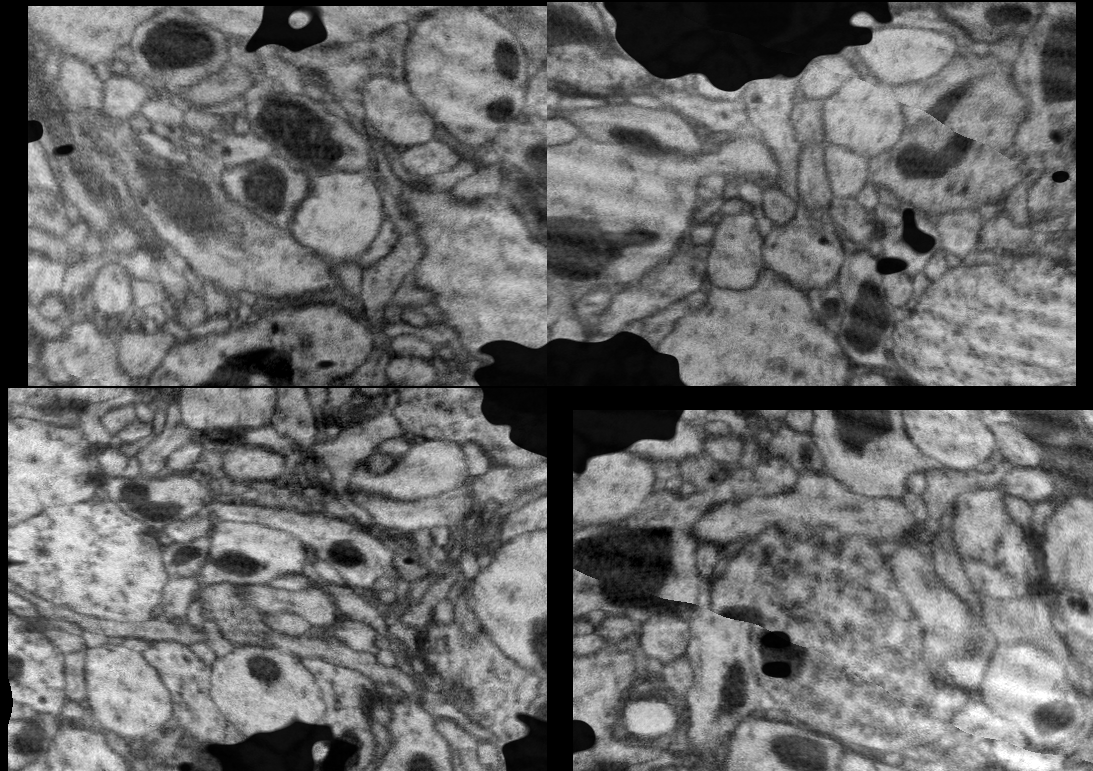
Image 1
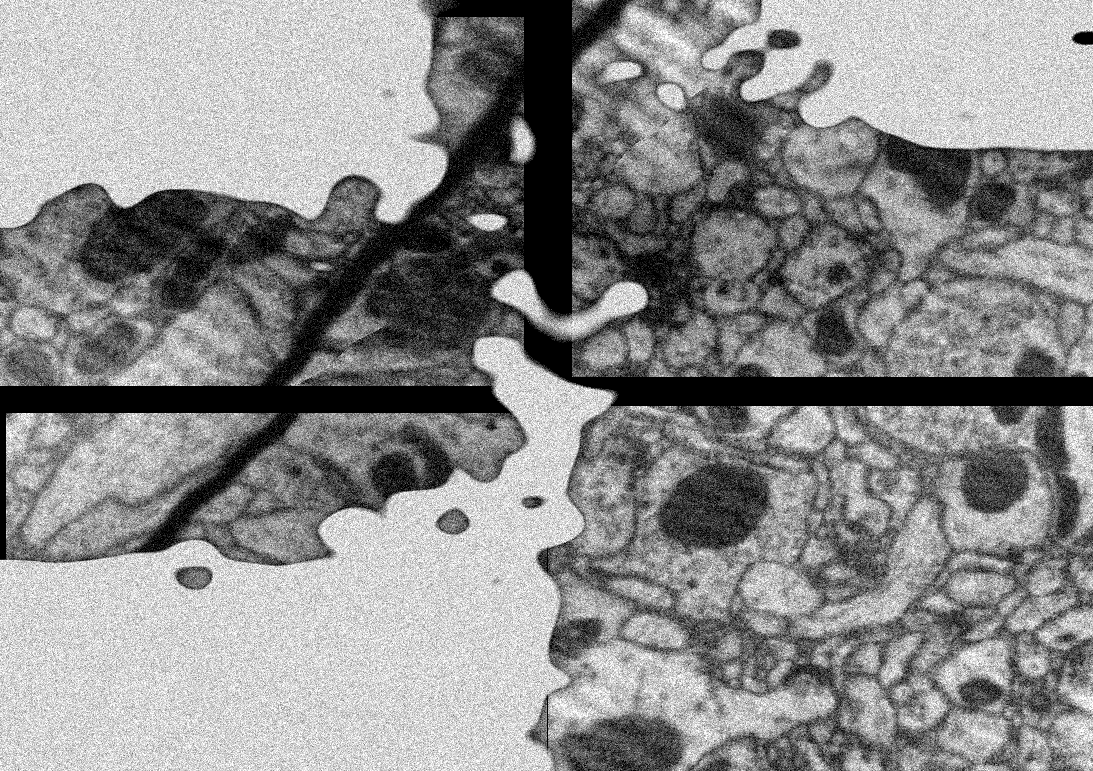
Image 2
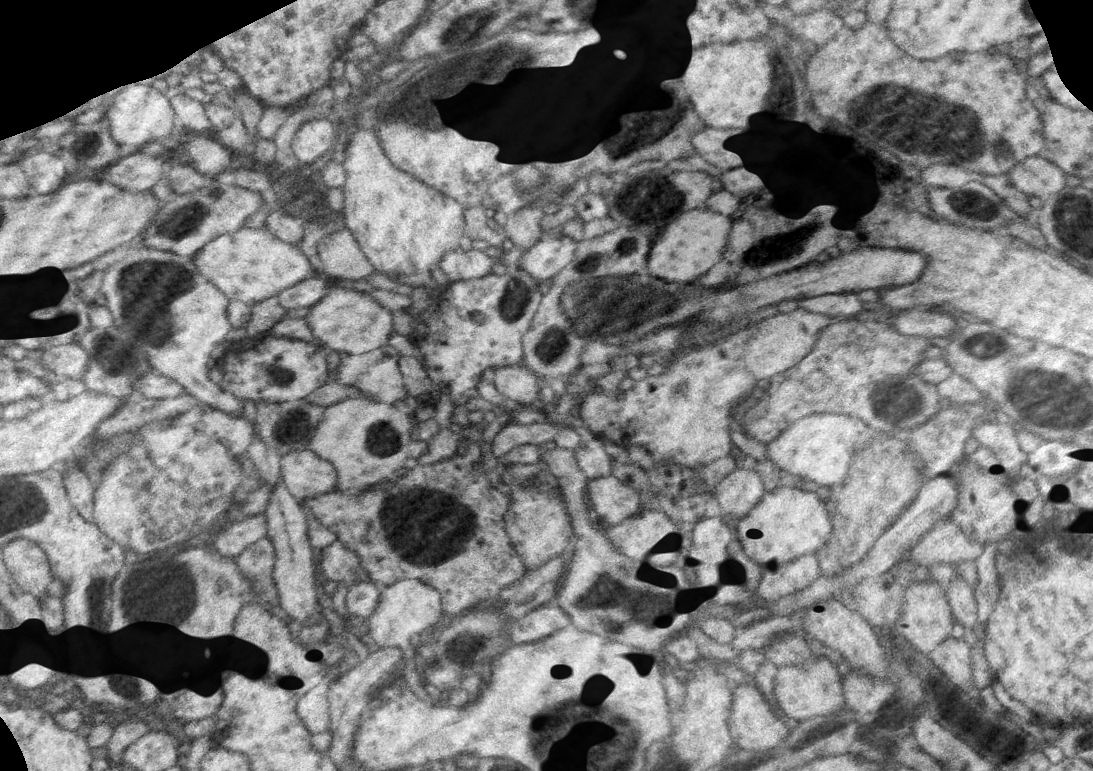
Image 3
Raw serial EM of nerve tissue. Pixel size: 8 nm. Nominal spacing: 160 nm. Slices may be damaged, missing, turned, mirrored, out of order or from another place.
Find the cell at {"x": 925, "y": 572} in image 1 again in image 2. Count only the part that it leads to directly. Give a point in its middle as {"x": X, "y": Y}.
{"x": 876, "y": 315}

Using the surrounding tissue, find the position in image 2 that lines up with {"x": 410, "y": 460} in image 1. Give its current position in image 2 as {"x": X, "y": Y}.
{"x": 805, "y": 585}

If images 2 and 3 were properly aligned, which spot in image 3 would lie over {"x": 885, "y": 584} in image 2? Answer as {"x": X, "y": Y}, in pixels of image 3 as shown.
{"x": 296, "y": 653}

